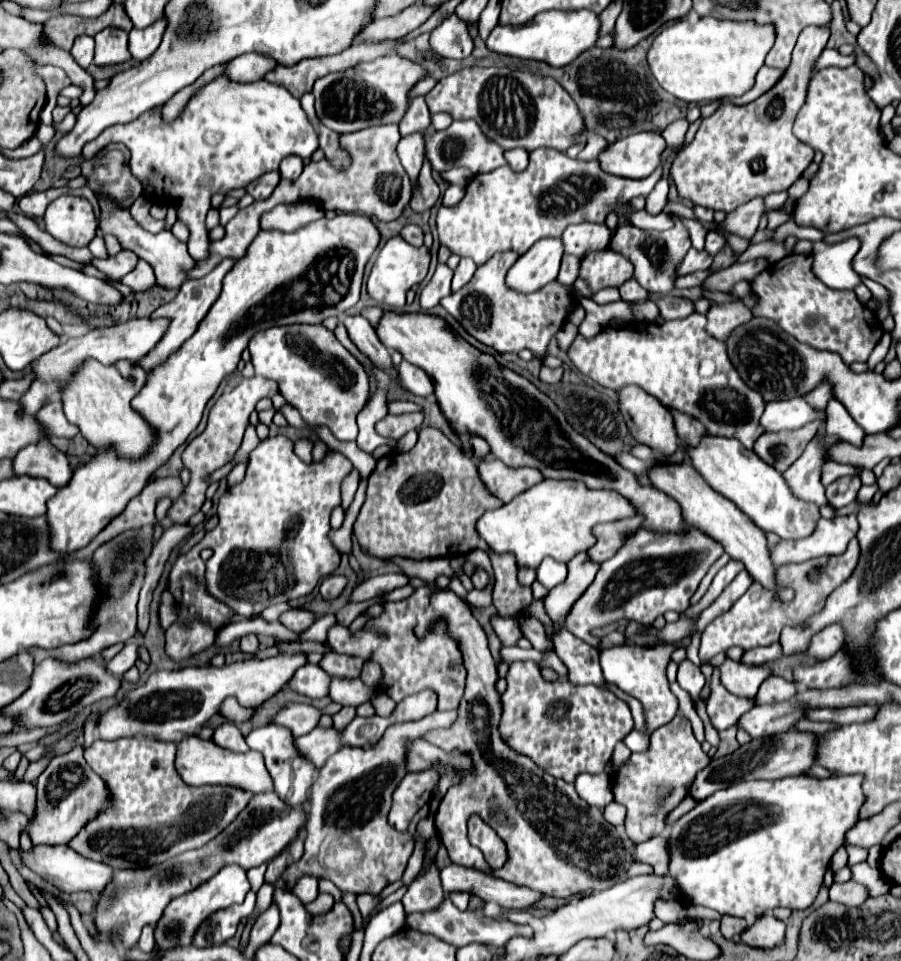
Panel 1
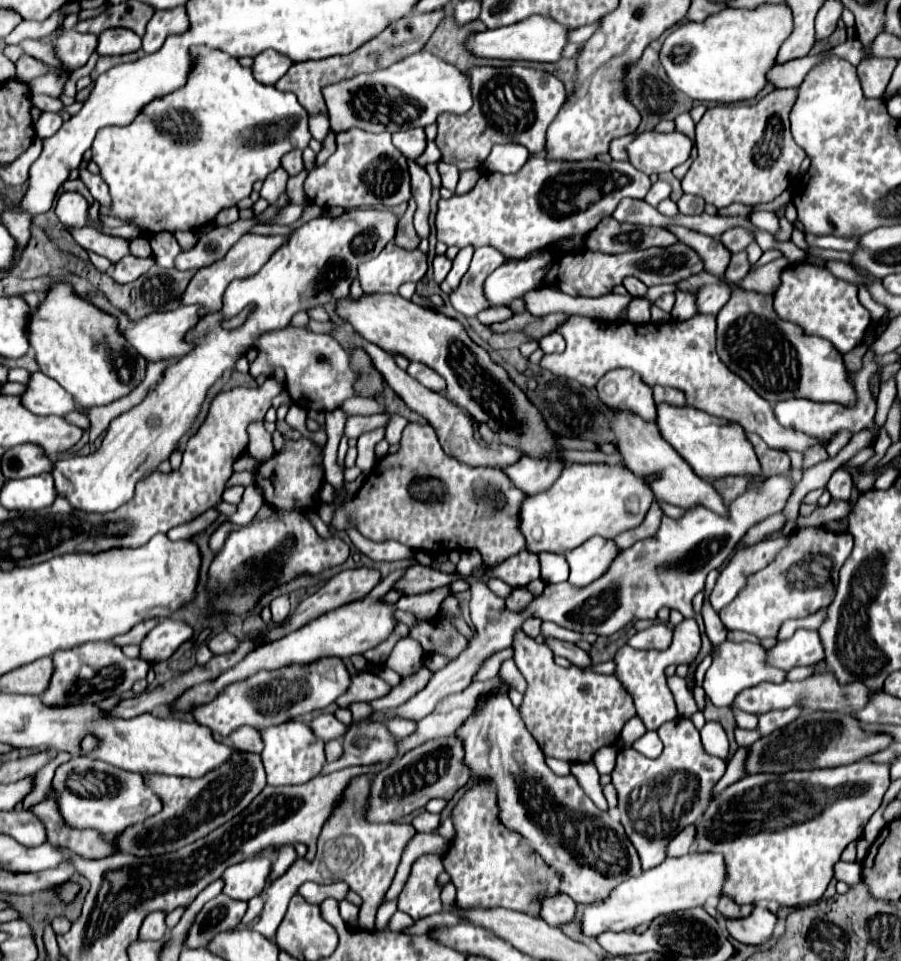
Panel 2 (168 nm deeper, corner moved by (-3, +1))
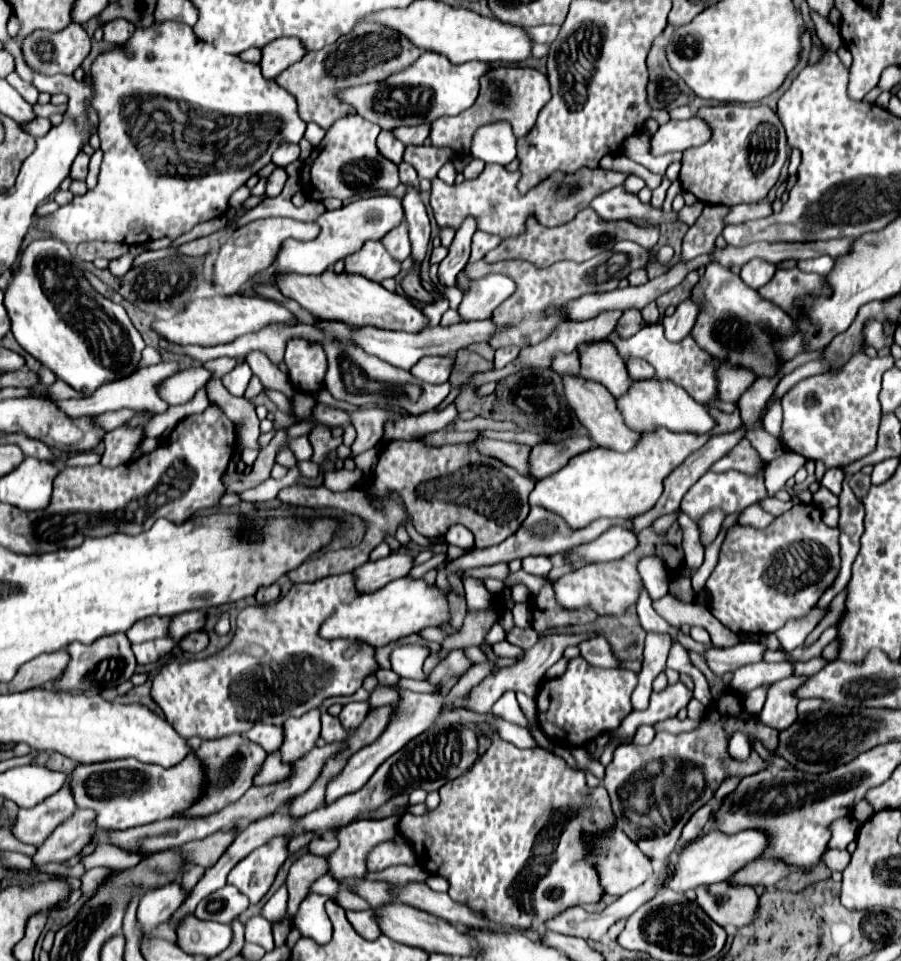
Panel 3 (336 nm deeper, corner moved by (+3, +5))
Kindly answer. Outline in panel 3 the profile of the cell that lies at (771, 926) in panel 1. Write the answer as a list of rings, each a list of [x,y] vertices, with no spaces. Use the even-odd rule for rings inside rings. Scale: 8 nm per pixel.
[[[727,882],[713,884],[711,888],[697,888],[697,902],[699,906],[723,928],[735,926],[743,928],[749,926],[759,916],[759,896],[753,888],[729,888]]]

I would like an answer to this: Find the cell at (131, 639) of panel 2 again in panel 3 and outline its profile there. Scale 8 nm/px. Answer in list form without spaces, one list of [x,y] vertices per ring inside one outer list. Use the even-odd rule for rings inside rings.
[[[151,616],[149,620],[139,620],[137,624],[133,624],[133,628],[129,628],[125,634],[127,634],[131,644],[141,644],[147,640],[163,638],[167,626],[169,626],[169,618]]]

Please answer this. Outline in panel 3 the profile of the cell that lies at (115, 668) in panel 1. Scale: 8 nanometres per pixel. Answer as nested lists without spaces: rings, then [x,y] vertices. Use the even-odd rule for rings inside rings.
[[[193,610],[193,612],[185,612],[181,616],[173,616],[171,622],[169,622],[169,630],[167,630],[167,636],[173,640],[173,642],[179,642],[183,636],[195,632],[195,630],[201,630],[205,624],[205,612],[201,610]]]

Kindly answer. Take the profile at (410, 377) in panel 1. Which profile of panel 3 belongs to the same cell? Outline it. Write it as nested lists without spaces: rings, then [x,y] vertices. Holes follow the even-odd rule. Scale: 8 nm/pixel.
[[[437,356],[421,358],[411,368],[411,374],[417,380],[427,382],[427,384],[443,384],[449,380],[449,374],[451,374],[451,358],[447,358],[447,356],[443,356],[443,358],[437,358]]]

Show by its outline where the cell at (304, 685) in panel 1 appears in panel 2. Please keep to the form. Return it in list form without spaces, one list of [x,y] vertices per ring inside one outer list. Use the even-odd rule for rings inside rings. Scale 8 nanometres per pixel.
[[[323,658],[315,660],[315,664],[293,664],[275,672],[257,672],[247,680],[239,680],[239,684],[231,684],[231,688],[223,688],[223,692],[219,692],[219,696],[215,696],[211,704],[195,708],[195,712],[191,714],[197,724],[207,726],[211,732],[227,738],[239,726],[255,726],[257,730],[263,730],[299,718],[303,714],[323,710],[341,694],[345,694],[349,684],[351,674],[343,660]]]

